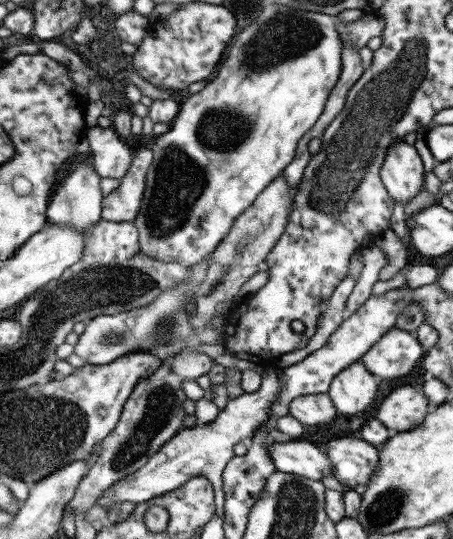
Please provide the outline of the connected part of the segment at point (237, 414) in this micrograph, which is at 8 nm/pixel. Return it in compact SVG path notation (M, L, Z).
M264 365L261 386L252 393L241 393L231 398L219 416L209 424L181 429L173 439L152 456L151 460L135 474L116 482L104 492L104 497L96 505L103 509L113 503L134 502L141 504L148 500L163 496L167 492L178 490L187 484L194 476L204 474L213 483L216 492L217 515L225 515L226 492L224 489L224 470L233 460L233 446L241 440L250 440L252 435L268 420L272 402L280 394L279 383L283 379L283 369Z

